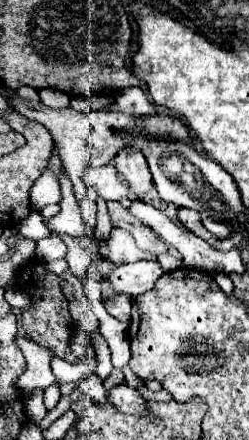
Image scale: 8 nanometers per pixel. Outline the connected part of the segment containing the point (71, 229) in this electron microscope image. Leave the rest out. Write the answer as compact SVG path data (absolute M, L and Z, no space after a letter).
M66 171L60 175L60 191L62 191L62 201L60 201L62 209L58 215L44 221L46 227L50 231L58 231L58 233L64 233L70 237L86 237L88 229L82 219L82 211L80 211L76 197L74 197L72 183L70 183L70 177Z

